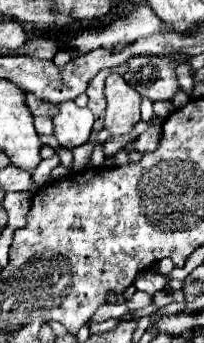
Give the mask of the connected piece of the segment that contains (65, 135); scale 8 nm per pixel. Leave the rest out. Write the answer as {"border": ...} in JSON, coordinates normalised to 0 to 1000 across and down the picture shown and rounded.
{"border":[[[358,292],[299,297],[279,315],[289,327],[260,344],[260,367],[270,367],[270,402],[289,408],[289,420],[319,431],[368,431],[417,420],[466,362],[456,327],[426,309],[387,315]]]}

